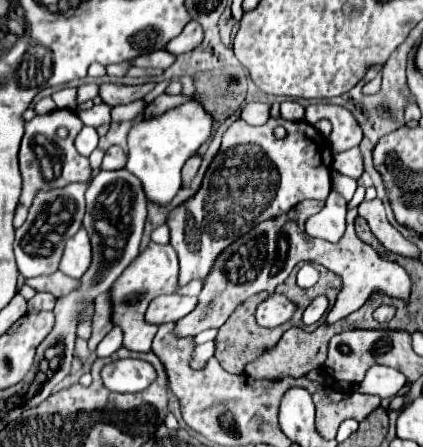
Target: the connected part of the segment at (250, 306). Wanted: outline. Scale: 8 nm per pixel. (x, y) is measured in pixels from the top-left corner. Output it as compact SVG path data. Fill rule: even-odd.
M258 293L250 299L246 299L236 311L234 315L230 315L230 319L220 327L220 333L216 337L216 359L220 361L220 365L228 371L228 373L244 373L244 367L246 363L250 363L254 357L260 357L262 351L266 349L272 349L280 335L286 331L286 327L290 327L290 321L280 325L280 327L274 327L274 329L266 329L266 327L260 327L256 321L254 321L254 313L256 313L256 307L268 299L270 293Z

